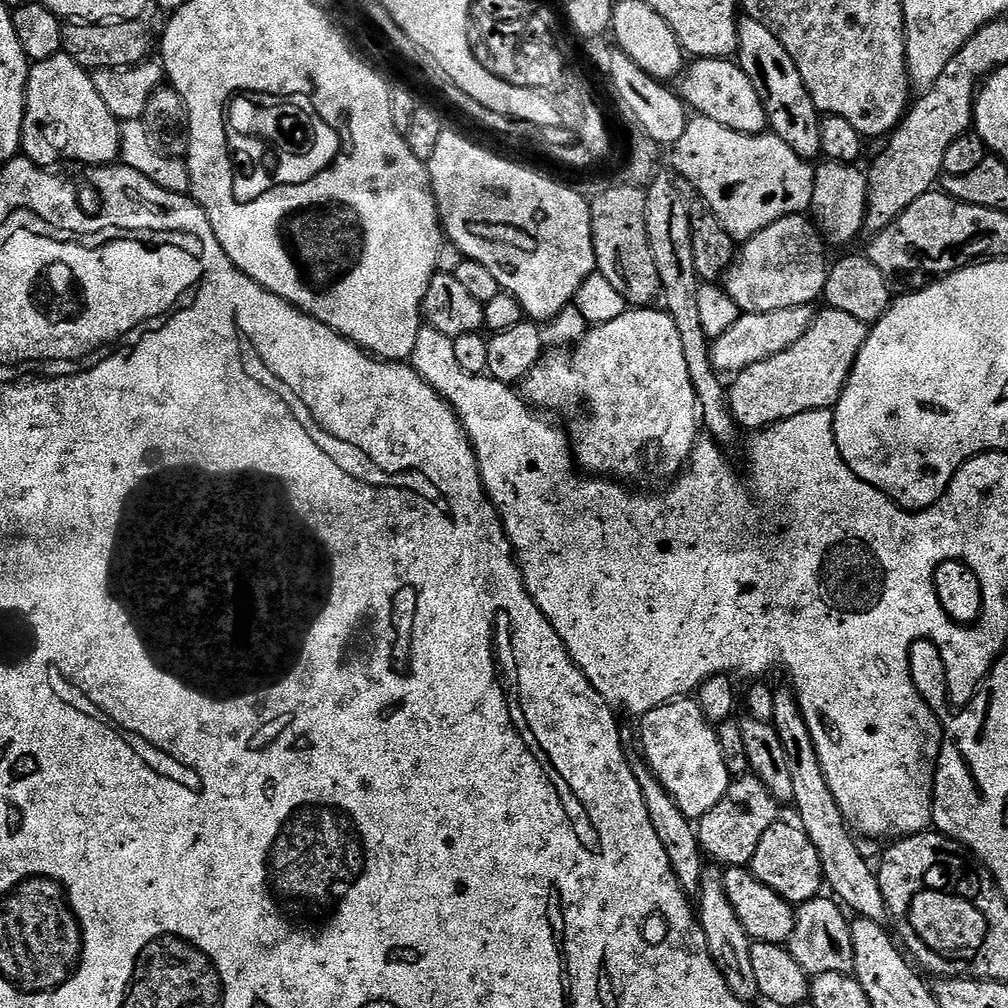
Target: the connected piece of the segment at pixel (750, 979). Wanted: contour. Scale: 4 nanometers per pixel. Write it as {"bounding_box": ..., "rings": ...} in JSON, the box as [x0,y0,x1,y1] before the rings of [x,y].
{"bounding_box":[698,870,760,1001],"rings":[[[708,870],[704,873],[698,897],[698,919],[702,926],[702,934],[706,934],[710,956],[714,958],[722,978],[726,978],[726,986],[730,986],[732,993],[740,1000],[755,1001],[754,998],[757,999],[760,996],[760,991],[758,978],[754,975],[754,966],[750,962],[753,941],[748,939],[746,930],[730,902],[719,871]]]}

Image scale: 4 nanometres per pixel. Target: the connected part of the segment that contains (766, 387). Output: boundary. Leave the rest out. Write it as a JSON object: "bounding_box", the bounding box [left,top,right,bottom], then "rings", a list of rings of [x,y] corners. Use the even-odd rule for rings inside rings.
{"bounding_box":[728,306,869,430],"rings":[[[829,306],[822,308],[821,312],[819,309],[813,315],[810,330],[806,330],[806,334],[798,338],[794,346],[782,350],[782,354],[774,354],[774,358],[766,358],[766,362],[754,362],[754,366],[735,373],[733,380],[736,381],[728,388],[728,405],[732,411],[732,417],[736,419],[741,429],[767,430],[771,424],[776,424],[779,420],[794,418],[794,414],[823,408],[835,409],[842,390],[848,385],[854,362],[866,342],[869,325],[851,314],[843,313],[842,310]]]}

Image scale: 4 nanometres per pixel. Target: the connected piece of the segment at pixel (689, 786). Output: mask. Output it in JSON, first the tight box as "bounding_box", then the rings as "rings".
{"bounding_box":[638,698,730,822],"rings":[[[692,698],[672,700],[645,712],[638,724],[643,763],[652,767],[652,773],[662,782],[670,798],[674,798],[678,810],[682,810],[688,820],[699,822],[722,802],[730,783],[717,729]]]}

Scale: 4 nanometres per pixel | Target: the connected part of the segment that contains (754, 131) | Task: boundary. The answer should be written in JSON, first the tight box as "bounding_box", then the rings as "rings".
{"bounding_box":[678,59,769,136],"rings":[[[693,59],[679,77],[679,84],[678,95],[693,113],[705,116],[706,118],[714,118],[714,122],[719,122],[723,128],[729,128],[738,134],[758,136],[769,131],[766,106],[762,106],[762,98],[758,94],[758,90],[754,90],[754,82],[750,82],[750,78],[746,75],[746,70],[742,70],[742,66],[735,59]]]}

